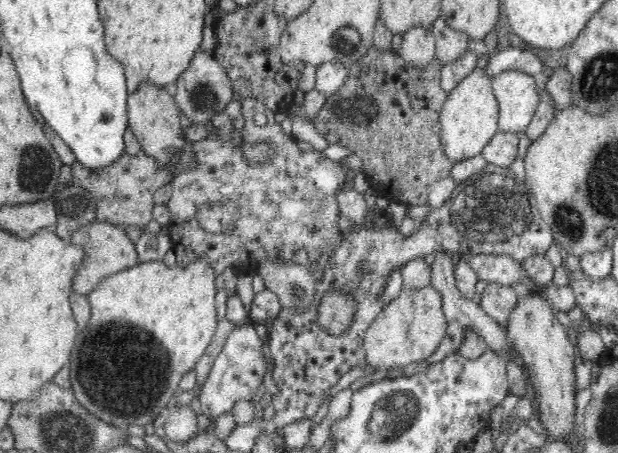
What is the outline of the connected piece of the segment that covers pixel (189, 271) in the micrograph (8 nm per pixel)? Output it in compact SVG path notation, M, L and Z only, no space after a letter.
M198 257L187 267L168 268L163 261L150 261L104 278L87 294L91 318L87 328L76 334L70 352L70 386L77 402L114 427L145 426L163 415L180 380L195 368L217 330L216 276L207 258Z

